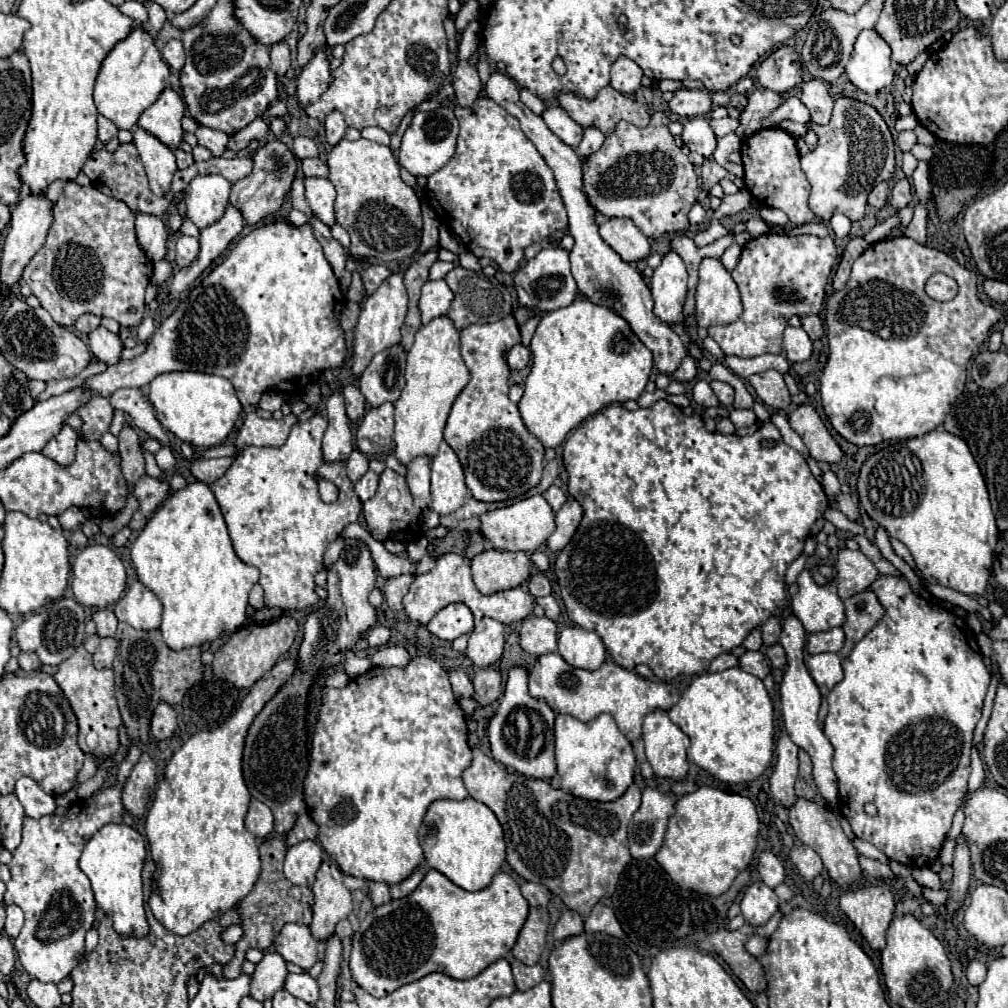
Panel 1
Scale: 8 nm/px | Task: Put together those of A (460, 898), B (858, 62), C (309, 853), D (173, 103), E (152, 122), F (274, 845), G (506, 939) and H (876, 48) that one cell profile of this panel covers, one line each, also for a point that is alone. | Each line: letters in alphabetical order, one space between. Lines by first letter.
A G
B H
C
D E
F

